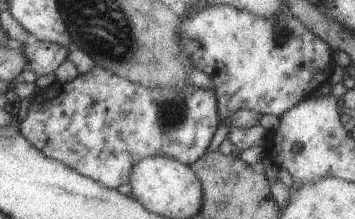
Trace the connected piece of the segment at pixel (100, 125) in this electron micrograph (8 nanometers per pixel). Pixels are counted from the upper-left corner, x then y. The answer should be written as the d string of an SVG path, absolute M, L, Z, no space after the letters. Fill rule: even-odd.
M94 66L86 74L61 84L55 80L43 89L36 89L29 99L26 119L20 122L19 133L45 157L60 161L79 175L108 188L128 184L132 167L143 158L168 156L190 166L207 151L219 127L217 102L212 91L192 87L144 88Z

